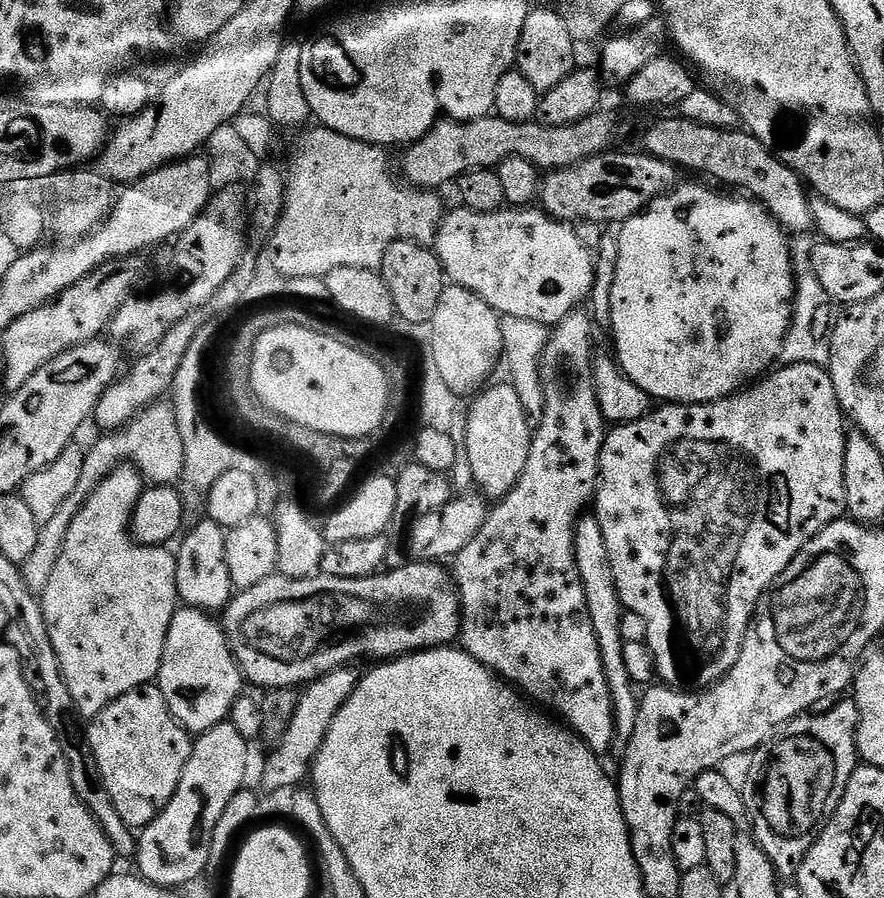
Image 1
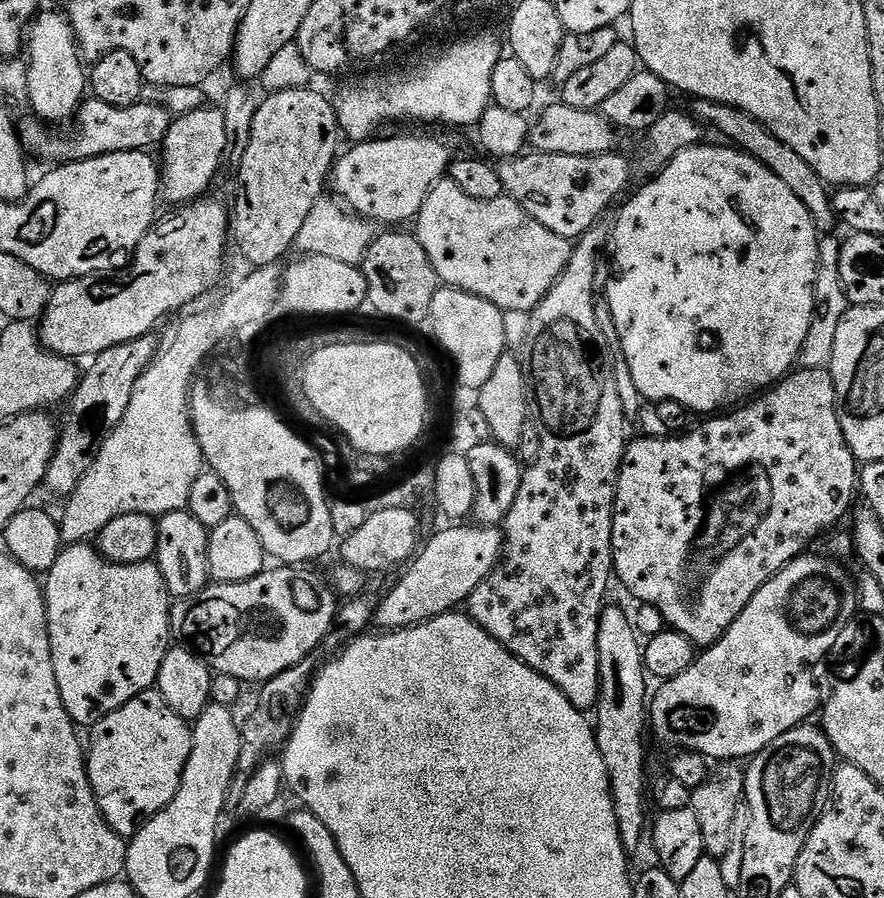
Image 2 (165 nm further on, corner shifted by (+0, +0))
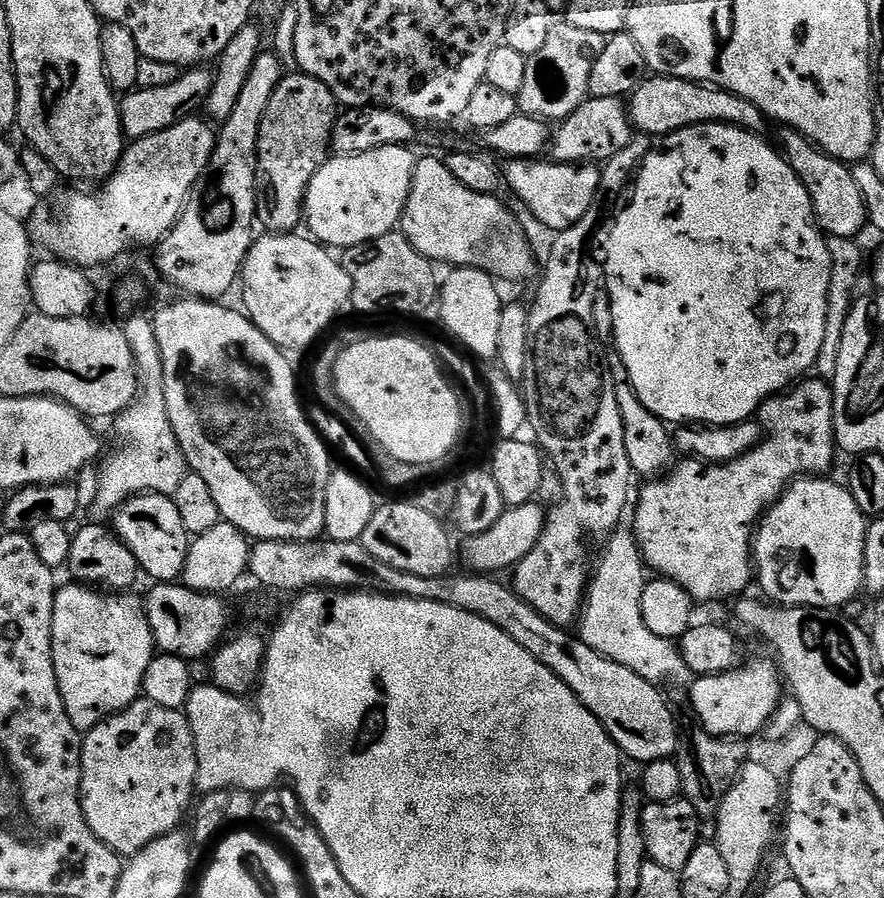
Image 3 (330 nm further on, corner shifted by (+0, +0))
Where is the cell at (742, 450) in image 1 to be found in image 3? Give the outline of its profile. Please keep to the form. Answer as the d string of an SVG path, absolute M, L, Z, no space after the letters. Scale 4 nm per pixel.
M804 378L799 381L791 390L783 394L777 394L771 400L765 400L760 406L758 419L763 425L763 431L766 435L756 447L745 453L744 456L736 460L726 461L724 463L705 463L701 459L684 458L675 465L667 474L659 478L652 478L647 481L648 484L640 492L640 501L635 501L634 512L636 508L636 528L634 535L636 545L640 547L640 555L644 557L645 565L649 569L657 568L659 575L666 580L673 580L683 592L688 593L693 601L700 600L728 600L739 597L748 588L748 583L754 580L754 561L752 559L752 542L754 539L754 529L759 525L763 515L784 495L789 484L797 478L807 477L809 474L828 474L832 468L832 463L838 457L838 445L836 443L836 427L832 417L832 407L834 398L832 397L832 385L824 378Z

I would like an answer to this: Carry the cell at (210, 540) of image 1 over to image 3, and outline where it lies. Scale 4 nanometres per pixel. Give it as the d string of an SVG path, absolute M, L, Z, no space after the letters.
M156 492L131 496L121 508L116 509L110 527L119 540L130 546L141 573L149 576L152 582L176 582L183 577L190 537L186 526L182 526L182 517L172 496L159 496Z

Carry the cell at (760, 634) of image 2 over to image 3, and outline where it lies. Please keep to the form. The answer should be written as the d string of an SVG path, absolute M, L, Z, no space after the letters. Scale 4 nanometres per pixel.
M771 659L741 663L731 672L719 676L698 676L690 685L692 708L699 727L725 738L756 738L768 728L782 699L782 673Z

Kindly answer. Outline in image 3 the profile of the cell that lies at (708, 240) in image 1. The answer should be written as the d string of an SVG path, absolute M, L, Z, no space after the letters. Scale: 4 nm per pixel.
M695 124L689 128L683 128L670 136L663 137L661 146L653 147L644 163L640 165L631 185L632 197L624 204L624 209L616 216L612 229L608 232L608 261L602 264L602 284L606 289L608 301L612 304L612 340L614 341L614 352L620 356L628 376L628 383L632 385L636 397L639 398L660 421L667 422L672 426L725 426L737 424L743 420L753 419L759 413L761 404L765 400L771 400L773 396L791 389L801 378L807 377L816 367L816 359L822 350L822 338L826 338L826 314L828 313L828 291L830 290L830 274L832 263L828 253L828 241L822 235L817 223L816 216L812 212L810 194L806 194L806 186L794 174L794 170L788 161L780 155L779 151L771 143L764 141L763 135L747 132L741 128L735 128L732 124Z

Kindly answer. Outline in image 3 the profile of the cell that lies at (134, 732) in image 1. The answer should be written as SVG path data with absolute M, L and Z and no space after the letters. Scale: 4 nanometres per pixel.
M141 698L133 702L131 706L125 708L123 712L117 712L115 716L109 716L101 724L95 724L83 737L80 746L80 805L84 811L86 822L90 830L106 846L110 846L121 858L131 858L142 851L150 842L155 840L163 841L180 823L189 815L194 804L192 792L197 791L196 787L196 747L194 746L194 734L192 727L188 724L188 717L183 711L166 706L158 706L158 702L147 698Z

